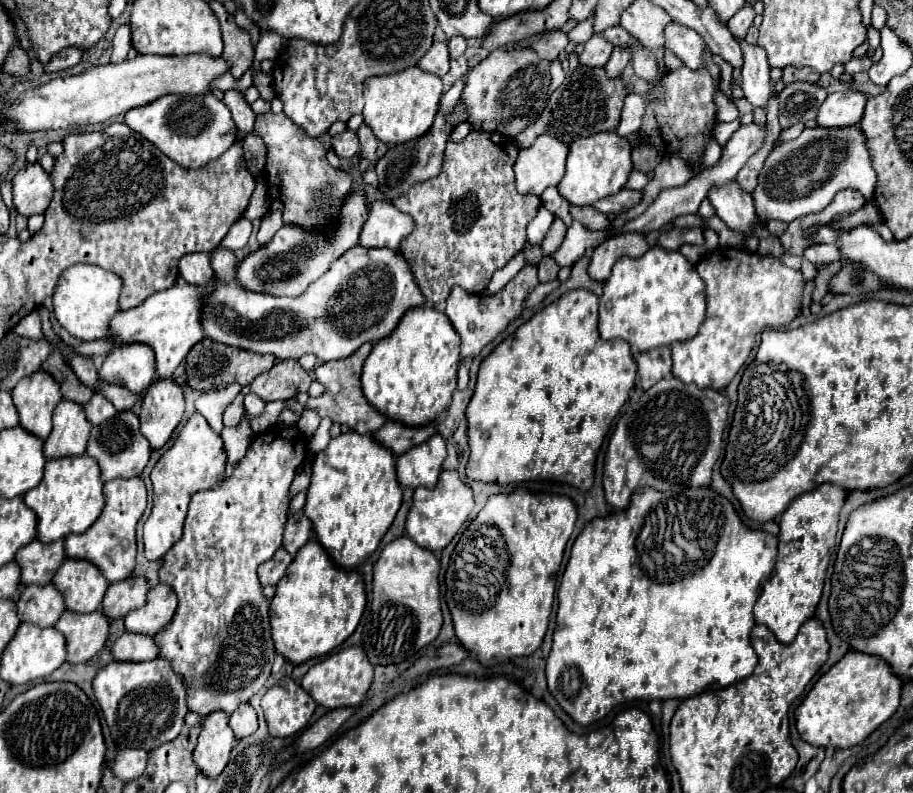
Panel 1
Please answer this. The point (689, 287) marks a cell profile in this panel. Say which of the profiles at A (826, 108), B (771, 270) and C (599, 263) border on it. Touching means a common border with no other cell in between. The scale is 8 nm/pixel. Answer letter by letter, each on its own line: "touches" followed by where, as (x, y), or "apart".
A: apart
B: touches (705, 307)
C: touches (623, 257)

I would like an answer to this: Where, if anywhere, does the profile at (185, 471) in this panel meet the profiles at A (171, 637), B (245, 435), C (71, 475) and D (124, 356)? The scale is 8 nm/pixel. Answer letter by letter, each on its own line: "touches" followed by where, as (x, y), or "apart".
A: touches (186, 516)
B: touches (223, 447)
C: apart
D: apart

